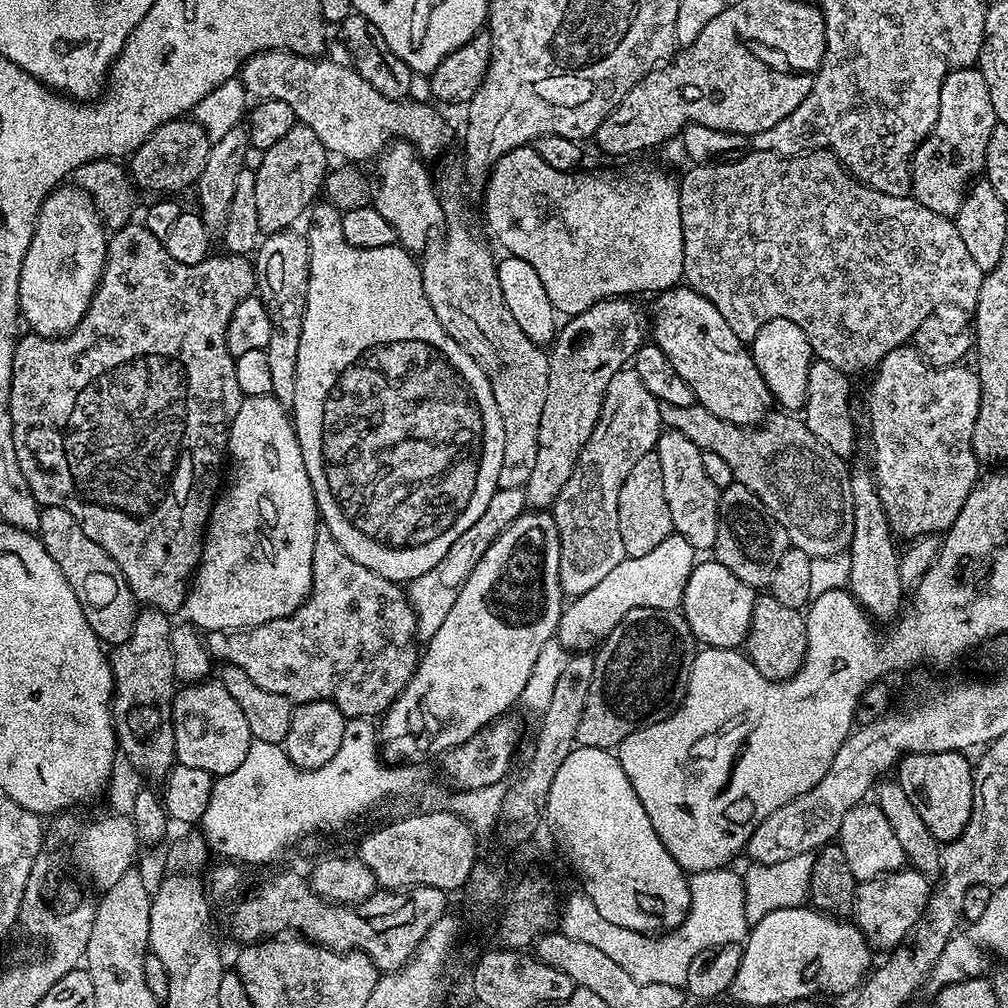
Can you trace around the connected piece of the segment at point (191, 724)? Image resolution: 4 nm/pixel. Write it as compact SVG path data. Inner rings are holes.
M210 683L181 687L172 699L172 721L177 761L206 770L215 778L230 774L230 770L238 770L246 747L246 729L238 702L226 694L220 683Z

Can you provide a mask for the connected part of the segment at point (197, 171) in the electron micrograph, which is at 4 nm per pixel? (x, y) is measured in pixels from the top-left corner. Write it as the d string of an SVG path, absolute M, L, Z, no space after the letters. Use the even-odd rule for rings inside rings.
M177 118L168 120L138 150L133 152L127 161L126 168L130 173L133 185L137 189L145 188L148 192L156 194L178 194L183 188L191 189L196 179L202 174L206 166L206 158L212 149L206 130L192 118Z

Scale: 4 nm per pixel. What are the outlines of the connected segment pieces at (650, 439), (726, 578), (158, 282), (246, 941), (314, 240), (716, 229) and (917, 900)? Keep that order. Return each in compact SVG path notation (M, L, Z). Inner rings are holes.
M626 366L610 378L610 386L604 395L602 410L598 422L594 426L594 434L582 446L582 454L578 454L578 462L574 466L574 474L570 474L570 482L562 486L562 494L558 494L556 503L550 511L558 526L560 538L560 585L565 597L573 598L585 594L598 585L614 566L625 558L622 546L622 530L618 530L618 494L622 482L626 482L626 474L630 474L634 462L642 458L642 454L655 449L662 431L660 423L660 401L646 390L642 378L638 378L635 367Z
M714 558L704 559L694 564L689 582L686 583L682 603L684 621L701 645L710 648L740 648L748 638L757 589L742 582L738 574L730 574L730 570L722 566L722 562Z
M129 222L124 228L115 229L108 237L108 257L104 263L104 273L100 276L100 284L96 287L96 293L92 296L92 301L82 318L82 322L78 322L78 326L74 326L74 330L70 330L65 336L49 338L35 334L21 335L16 341L16 349L14 350L14 382L10 384L10 418L14 421L14 450L18 453L18 466L22 466L22 474L26 474L26 482L30 486L34 498L45 508L58 506L70 510L70 514L74 514L78 526L82 526L82 530L86 530L86 534L90 538L94 538L94 542L98 542L98 546L102 546L102 550L106 550L106 554L110 554L110 558L114 558L114 562L118 562L118 570L122 570L122 574L126 578L130 590L136 595L137 601L141 605L156 608L159 612L165 614L173 614L172 612L178 611L179 608L181 611L188 599L190 581L196 569L200 566L200 556L204 552L204 534L208 530L208 519L212 513L212 506L216 503L218 489L221 487L220 467L223 464L225 467L226 464L230 426L234 422L234 414L238 414L238 406L244 401L244 395L238 390L238 378L234 374L236 357L230 354L230 350L226 350L226 326L230 326L230 314L234 314L238 302L242 302L242 298L251 296L257 291L256 270L253 261L248 256L223 255L209 254L205 260L197 264L183 264L178 262L178 258L170 258L163 239L155 237L150 230L144 227L143 223Z
M280 872L277 876L262 881L253 892L246 893L233 906L232 913L228 916L228 928L232 931L233 938L241 940L239 943L244 946L254 944L257 940L279 937L280 928L288 928L284 930L291 930L321 948L329 948L331 952L364 952L381 973L393 972L412 957L422 938L426 938L430 926L434 926L438 918L446 915L444 896L446 892L443 888L415 884L412 888L403 890L377 890L369 900L355 906L333 904L319 896L305 877L303 880L296 872Z
M327 202L320 203L311 209L310 217L312 216L313 228L307 229L306 232L308 249L310 250L310 282L308 283L306 314L302 322L302 342L298 345L298 390L294 390L290 419L296 430L302 458L306 462L306 474L310 474L310 482L316 495L316 511L319 519L330 530L330 534L334 534L334 538L338 538L338 546L342 546L342 550L346 550L346 554L350 554L350 558L354 558L354 562L362 562L362 566L366 566L366 570L374 570L374 574L382 574L382 578L387 580L407 582L418 578L418 574L426 574L426 570L431 570L433 566L438 566L438 562L442 562L442 558L446 558L446 550L450 550L450 546L454 546L454 541L457 538L462 538L464 531L470 530L470 526L474 526L474 522L478 522L478 518L482 518L490 498L494 498L497 488L500 487L498 470L502 470L502 446L504 445L502 414L498 414L498 402L494 402L494 390L490 390L490 382L486 378L482 366L478 366L478 362L474 362L474 358L470 358L470 354L466 354L466 350L462 350L462 346L458 346L458 342L454 342L454 338L450 338L450 334L446 334L446 330L442 330L442 322L438 322L434 310L430 310L430 302L426 298L422 286L422 274L417 257L408 249L400 247L399 243L390 246L374 246L373 248L354 246L342 234L338 209Z
M748 150L740 155L723 162L693 163L692 169L678 180L684 243L684 280L687 287L693 288L695 292L714 302L714 306L718 306L718 314L726 318L730 330L734 330L740 340L751 342L758 330L762 330L762 326L770 322L770 318L790 318L790 322L794 322L794 326L798 326L802 334L806 334L815 359L825 360L830 362L830 366L838 366L838 370L855 374L864 372L867 368L868 371L875 369L882 358L890 354L890 350L909 343L918 326L922 326L922 322L926 322L926 318L940 310L936 308L943 304L975 309L985 272L974 263L974 258L970 258L955 223L949 217L934 214L934 210L926 210L926 206L912 199L911 195L882 194L869 184L863 184L844 167L844 163L833 152L827 150L805 152L799 156L779 156L776 152Z
M910 866L899 868L896 872L886 872L873 880L857 883L854 923L873 949L895 949L901 942L907 941L909 932L920 921L932 896L932 889L933 885L925 876Z

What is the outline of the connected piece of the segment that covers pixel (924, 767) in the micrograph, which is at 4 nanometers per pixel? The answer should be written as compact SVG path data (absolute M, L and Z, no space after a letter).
M963 751L959 752L935 752L934 754L922 754L911 752L904 757L898 765L898 783L902 790L906 790L906 798L914 802L914 810L926 822L926 830L941 845L946 845L962 830L966 830L966 822L970 822L970 810L974 802L974 764L967 760Z

